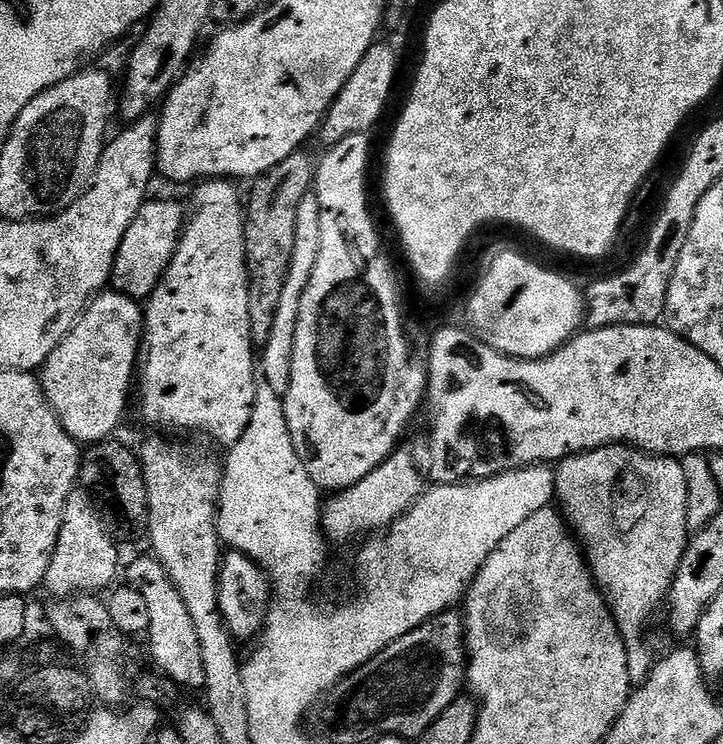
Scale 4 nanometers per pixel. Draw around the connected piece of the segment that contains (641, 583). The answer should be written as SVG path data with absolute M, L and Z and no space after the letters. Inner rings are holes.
M607 444L604 448L595 448L589 452L580 452L576 456L568 456L555 465L554 471L556 473L555 499L558 501L559 511L570 525L571 531L588 561L588 567L592 570L592 578L596 581L596 587L604 596L604 601L607 602L608 608L616 620L616 625L628 651L628 673L633 685L639 686L652 673L654 665L654 655L652 656L647 642L644 641L644 635L648 632L648 623L655 618L659 608L661 611L665 607L668 591L672 589L672 582L676 579L676 571L680 569L680 563L684 557L684 551L688 549L690 539L690 529L686 522L686 474L683 463L671 456L653 456L647 452L641 452L639 448L630 448L627 444Z

